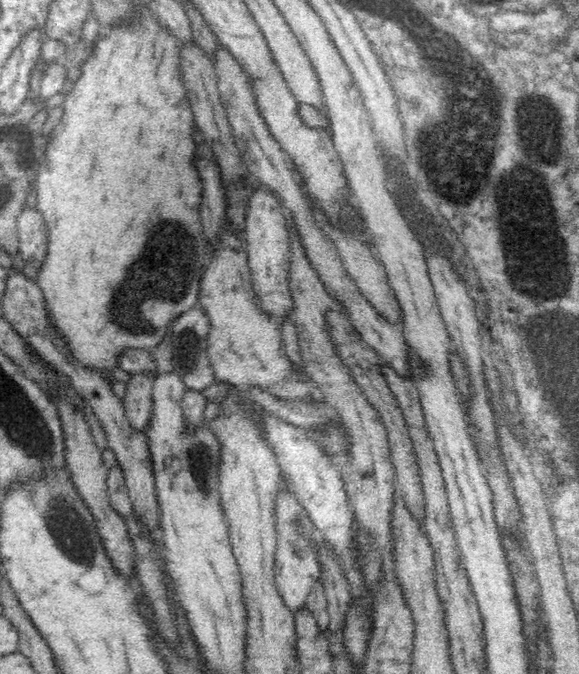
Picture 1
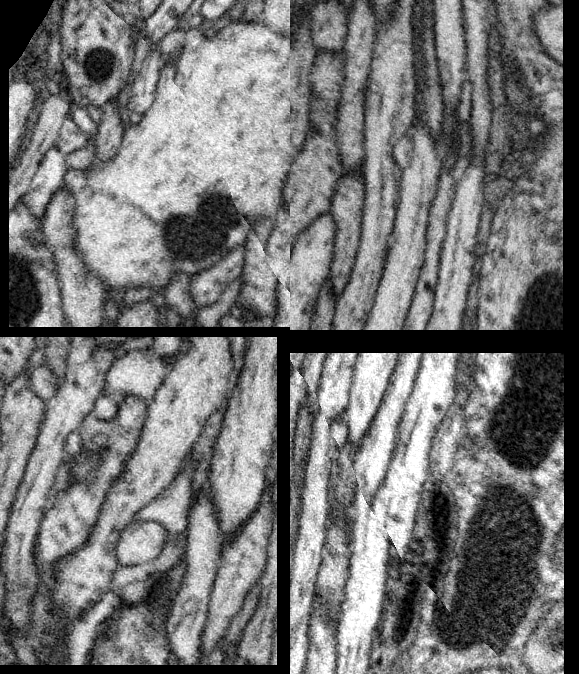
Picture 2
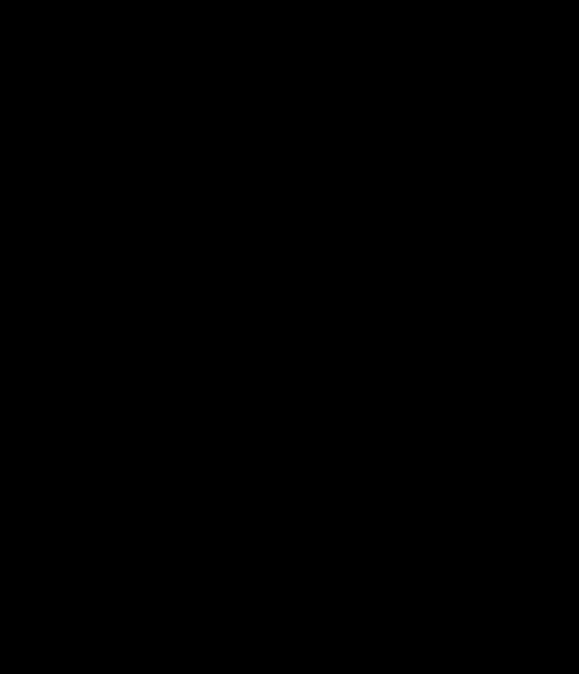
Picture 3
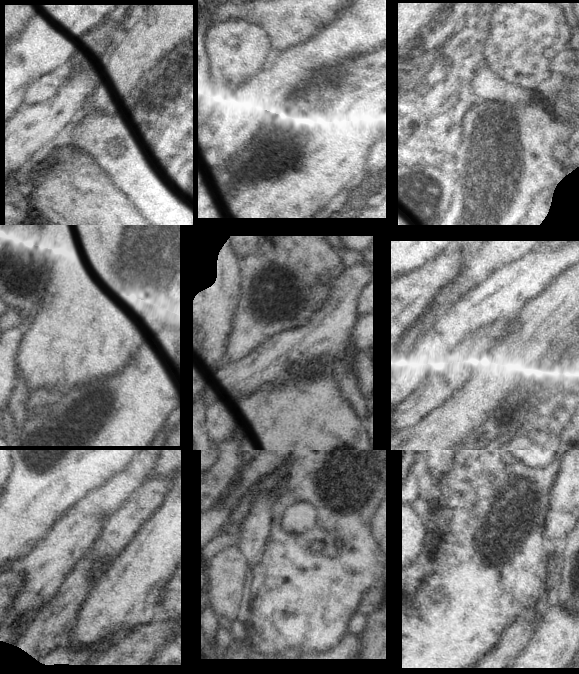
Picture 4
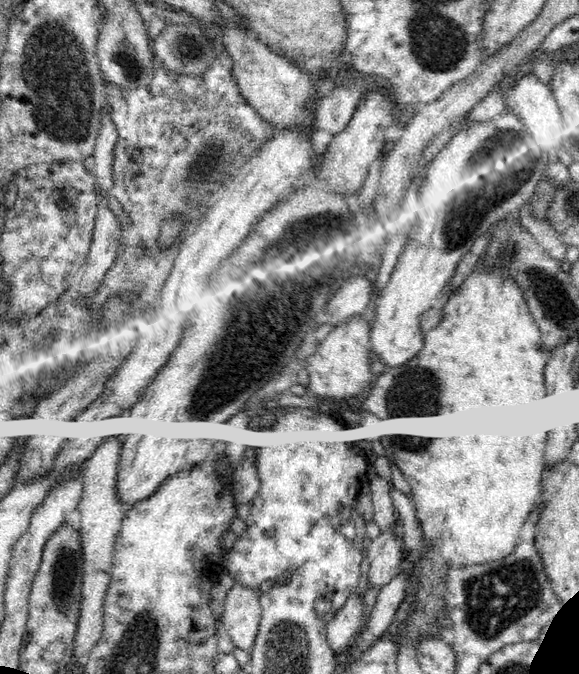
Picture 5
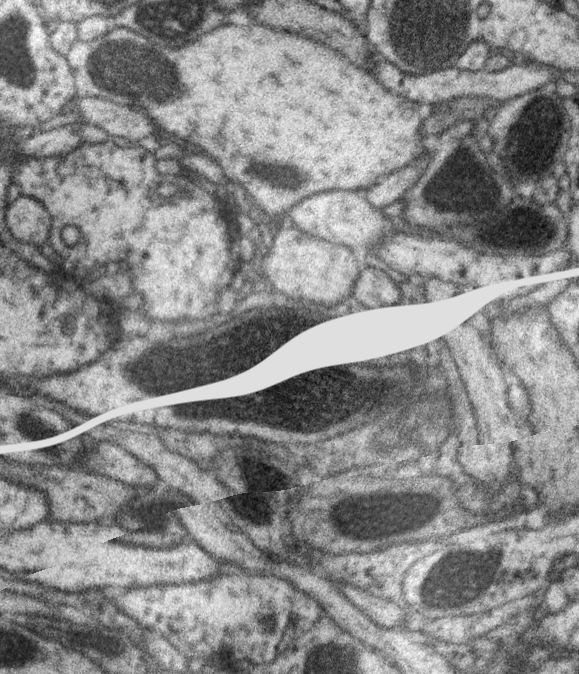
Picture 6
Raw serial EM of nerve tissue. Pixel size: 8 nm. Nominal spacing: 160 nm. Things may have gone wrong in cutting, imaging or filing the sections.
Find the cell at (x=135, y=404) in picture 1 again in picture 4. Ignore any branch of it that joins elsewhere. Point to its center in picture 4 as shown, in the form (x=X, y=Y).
(x=226, y=569)

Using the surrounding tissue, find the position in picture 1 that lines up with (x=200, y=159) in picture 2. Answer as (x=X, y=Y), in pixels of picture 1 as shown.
(x=119, y=244)

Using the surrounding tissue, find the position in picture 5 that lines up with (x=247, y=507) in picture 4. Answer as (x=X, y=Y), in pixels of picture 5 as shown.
(x=369, y=603)

